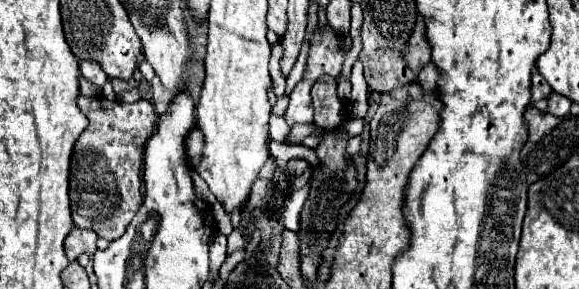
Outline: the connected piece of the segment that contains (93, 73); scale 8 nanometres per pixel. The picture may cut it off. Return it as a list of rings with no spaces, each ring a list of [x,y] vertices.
[[[80,61],[80,71],[82,71],[82,77],[86,77],[90,83],[102,87],[106,83],[106,73],[102,71],[102,67],[94,61]]]

